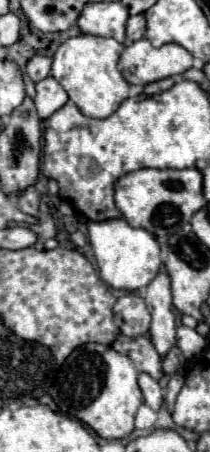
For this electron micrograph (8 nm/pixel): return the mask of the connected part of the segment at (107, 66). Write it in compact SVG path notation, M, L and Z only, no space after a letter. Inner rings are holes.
M78 34L68 38L54 54L52 76L68 92L68 98L90 118L108 118L126 98L130 84L118 70L118 58L124 46L114 38L98 38L90 34Z

